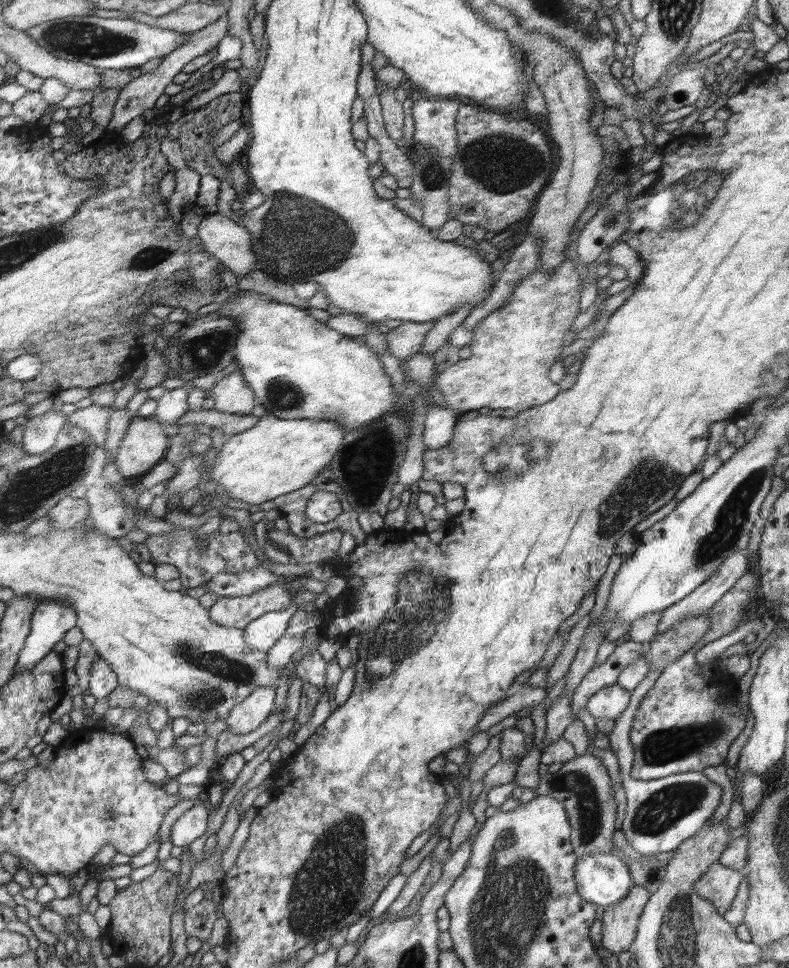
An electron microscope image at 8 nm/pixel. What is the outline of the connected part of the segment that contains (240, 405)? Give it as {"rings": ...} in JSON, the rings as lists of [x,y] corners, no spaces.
{"rings":[[[239,368],[229,375],[217,377],[211,390],[215,400],[213,408],[222,412],[251,414],[252,408],[259,404]]]}

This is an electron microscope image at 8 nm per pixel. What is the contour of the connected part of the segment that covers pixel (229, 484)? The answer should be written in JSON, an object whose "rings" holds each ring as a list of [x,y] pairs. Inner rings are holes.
{"rings":[[[265,415],[250,430],[225,439],[218,447],[214,464],[208,470],[212,481],[222,486],[230,498],[260,505],[280,495],[300,491],[312,483],[323,468],[330,466],[335,454],[343,446],[346,434],[343,426],[331,420],[282,420],[280,417]]]}

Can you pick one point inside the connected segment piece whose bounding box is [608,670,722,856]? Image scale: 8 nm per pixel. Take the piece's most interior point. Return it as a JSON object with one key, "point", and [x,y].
{"point":[661,814]}

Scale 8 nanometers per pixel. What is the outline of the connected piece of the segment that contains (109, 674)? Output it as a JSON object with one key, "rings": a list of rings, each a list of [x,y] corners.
{"rings":[[[96,657],[89,682],[90,695],[96,697],[94,710],[104,715],[111,710],[108,706],[108,695],[119,686],[118,676],[111,669],[111,664],[101,657]]]}

